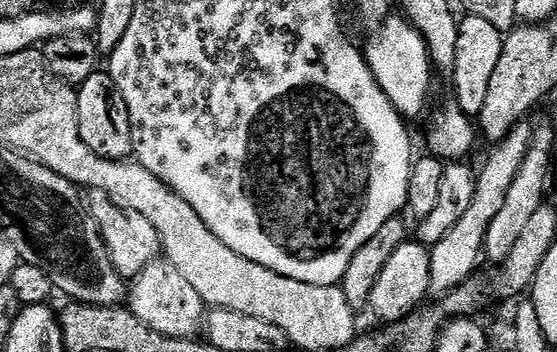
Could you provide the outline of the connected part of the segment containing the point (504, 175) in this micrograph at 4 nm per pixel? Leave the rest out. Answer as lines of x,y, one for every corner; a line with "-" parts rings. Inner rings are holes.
526,121
520,122
511,129
510,135
506,139
497,142
491,148
493,150
485,159
484,166
479,166
478,169
474,203
470,203
466,215
462,215
462,219
458,219
458,223
454,223
454,227
450,227
450,231
446,231
446,235
442,235
440,242
431,246
428,291
433,298
445,297
447,293
463,285
475,274
472,272
475,271
476,264
482,261
487,229
498,211
502,210
502,203
506,200
507,191
510,190
516,174
521,170
526,151
532,145
533,126
528,124
529,122

